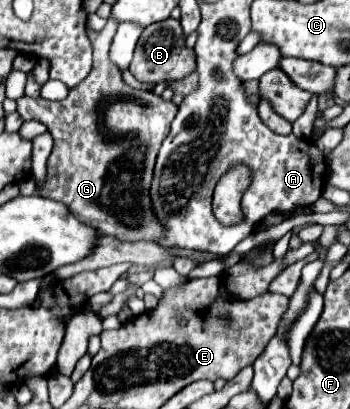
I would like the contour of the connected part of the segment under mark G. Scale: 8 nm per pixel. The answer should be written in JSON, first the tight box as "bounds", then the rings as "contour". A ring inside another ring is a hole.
{"bounds":[17,18,177,242],"contour":[[[109,18],[101,32],[87,30],[93,44],[93,72],[89,72],[89,78],[77,88],[71,88],[65,100],[51,102],[43,98],[35,100],[23,96],[17,100],[17,112],[25,122],[43,122],[55,140],[53,152],[47,160],[47,180],[39,190],[41,196],[63,202],[81,222],[93,224],[99,228],[99,232],[113,236],[121,242],[157,242],[163,236],[163,226],[161,222],[157,222],[151,202],[153,168],[159,148],[167,138],[171,122],[177,114],[177,106],[149,90],[133,90],[127,84],[121,84],[121,70],[109,60],[109,48],[117,26],[119,20]]]}

